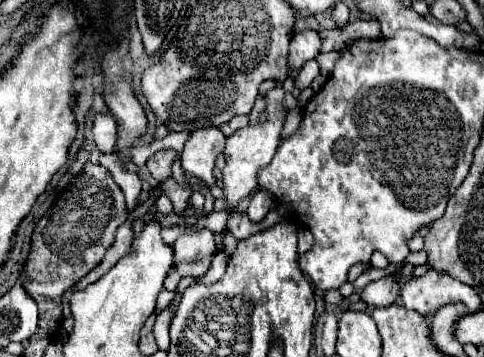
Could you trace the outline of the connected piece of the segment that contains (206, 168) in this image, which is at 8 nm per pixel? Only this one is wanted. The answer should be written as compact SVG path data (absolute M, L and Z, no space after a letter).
M202 128L192 132L190 140L182 150L182 168L204 180L210 186L216 186L216 158L224 152L224 134L218 128Z

